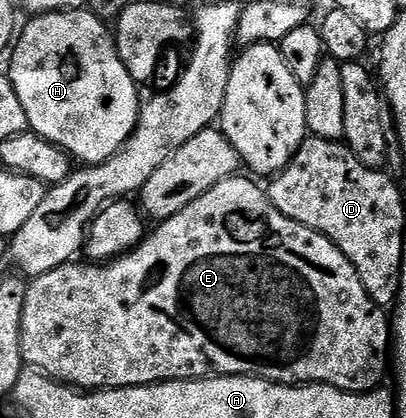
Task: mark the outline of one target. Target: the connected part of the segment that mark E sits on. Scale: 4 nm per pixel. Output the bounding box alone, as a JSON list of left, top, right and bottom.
[24,176,390,394]

